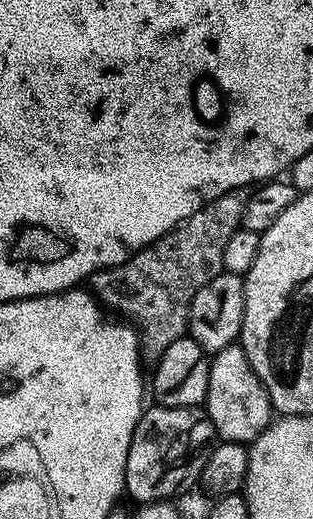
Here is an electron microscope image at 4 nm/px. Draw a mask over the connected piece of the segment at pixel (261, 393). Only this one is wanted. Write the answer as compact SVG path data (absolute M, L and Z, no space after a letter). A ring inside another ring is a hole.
M233 345L215 352L208 364L206 410L212 430L223 442L252 444L274 419L272 398L264 382L254 373L243 347Z

